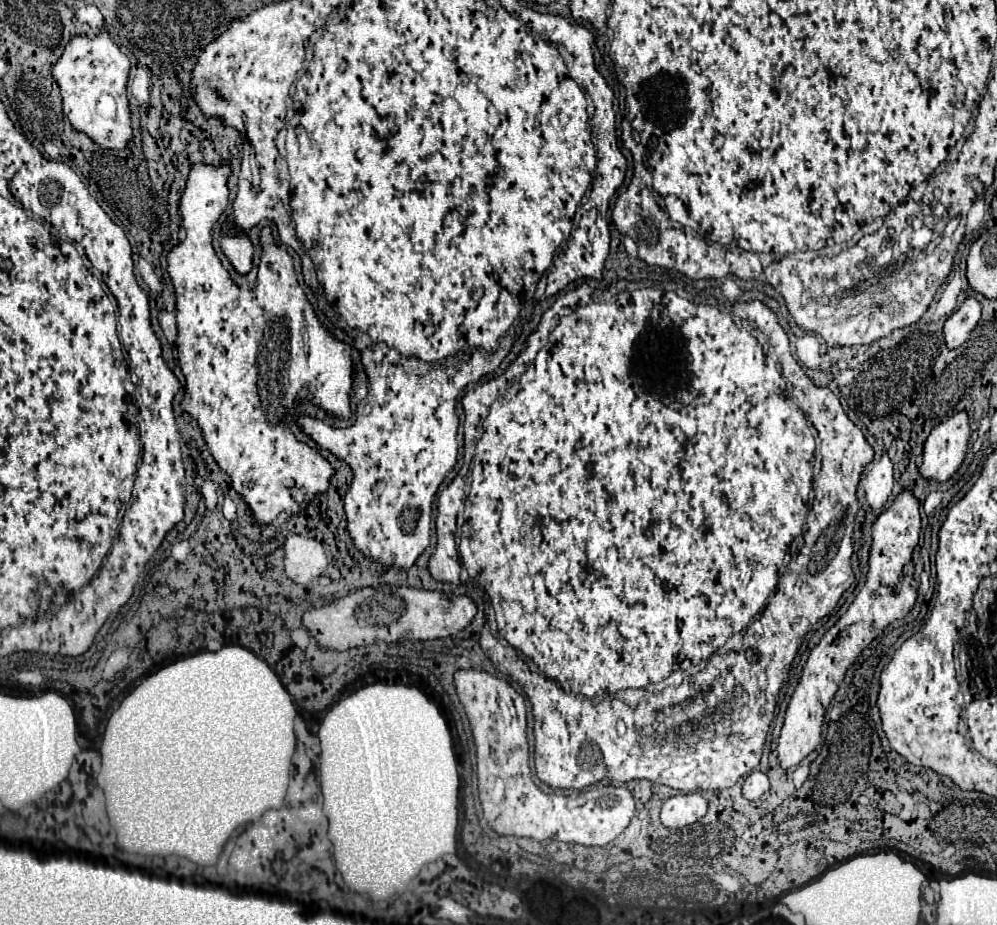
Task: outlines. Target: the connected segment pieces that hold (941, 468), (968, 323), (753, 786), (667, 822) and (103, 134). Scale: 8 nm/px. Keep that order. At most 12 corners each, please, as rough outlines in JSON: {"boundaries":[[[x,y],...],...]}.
{"boundaries":[[[967,411],[939,423],[925,441],[921,475],[951,479],[965,459]],[[967,297],[945,321],[947,347],[959,347],[979,319],[981,303]],[[753,771],[743,783],[743,797],[759,799],[769,791],[769,779]],[[701,793],[669,797],[661,809],[661,823],[681,829],[707,813]],[[107,29],[75,35],[51,75],[71,127],[133,139],[131,61]]]}

